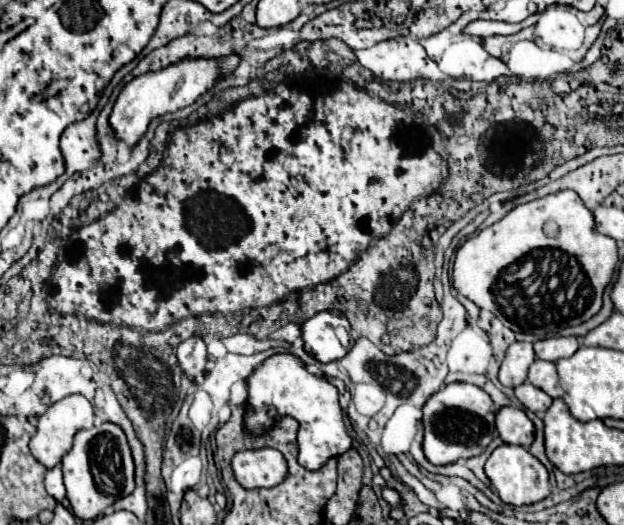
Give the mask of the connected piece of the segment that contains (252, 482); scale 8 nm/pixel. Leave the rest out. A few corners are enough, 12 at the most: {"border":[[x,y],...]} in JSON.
{"border":[[277,449],[239,451],[231,459],[245,489],[271,489],[287,477]]}

